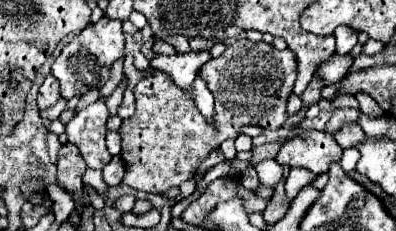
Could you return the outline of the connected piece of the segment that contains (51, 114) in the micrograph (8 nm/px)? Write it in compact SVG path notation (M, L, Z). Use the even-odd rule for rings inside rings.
M61 98L53 108L45 108L45 110L41 110L39 114L41 114L41 118L45 118L45 120L57 120L57 118L59 118L59 114L63 112L65 104L67 104L67 102Z

